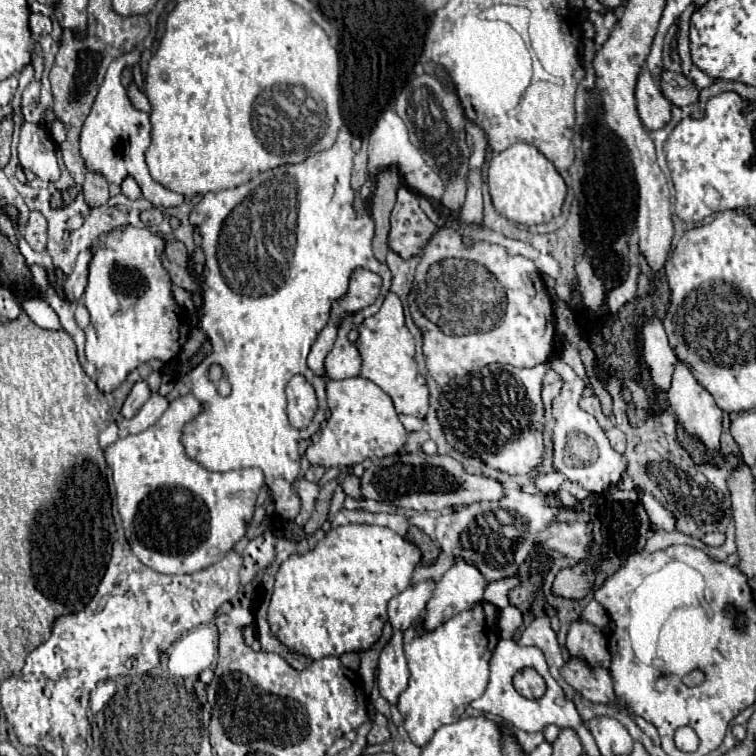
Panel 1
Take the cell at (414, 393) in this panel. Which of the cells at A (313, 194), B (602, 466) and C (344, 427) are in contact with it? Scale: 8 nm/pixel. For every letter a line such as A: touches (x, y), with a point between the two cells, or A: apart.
A: touches (376, 312)
B: apart
C: touches (382, 391)

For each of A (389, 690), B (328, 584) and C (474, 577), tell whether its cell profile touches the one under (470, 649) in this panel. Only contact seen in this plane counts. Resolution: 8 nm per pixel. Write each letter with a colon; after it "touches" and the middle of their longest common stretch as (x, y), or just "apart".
A: touches (407, 666)
B: touches (412, 622)
C: touches (447, 619)

